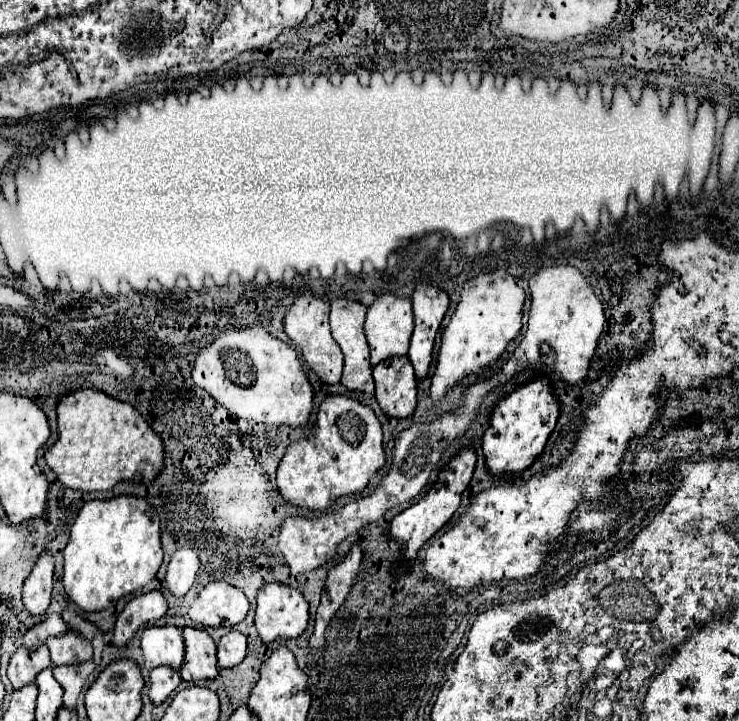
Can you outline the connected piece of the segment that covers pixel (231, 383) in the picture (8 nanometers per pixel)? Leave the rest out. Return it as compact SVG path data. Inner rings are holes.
M262 326L228 330L198 352L192 380L230 414L266 426L306 428L314 406L314 390L300 366L296 350L270 336Z

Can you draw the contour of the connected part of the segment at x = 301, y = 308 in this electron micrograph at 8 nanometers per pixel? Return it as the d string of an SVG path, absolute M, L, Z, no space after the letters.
M298 296L296 302L290 306L286 318L284 318L284 332L292 340L296 350L302 354L308 368L320 378L322 384L330 386L330 384L340 382L344 358L342 358L340 346L336 346L336 340L330 334L328 312L330 312L328 302L324 302L320 298L314 298L314 296Z

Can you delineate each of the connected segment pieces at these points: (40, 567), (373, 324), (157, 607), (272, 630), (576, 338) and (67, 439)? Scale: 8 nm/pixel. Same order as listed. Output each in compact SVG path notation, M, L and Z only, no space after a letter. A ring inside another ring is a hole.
M42 554L24 582L24 606L32 616L42 616L50 606L54 560L50 554Z
M380 296L366 314L366 324L364 324L364 334L370 344L370 356L372 356L372 366L394 358L394 356L406 356L408 346L410 346L410 336L414 330L414 316L412 316L412 304L408 298L400 296Z
M152 590L152 592L146 592L142 596L132 598L126 604L124 612L116 620L114 644L118 648L126 646L134 638L138 628L148 626L152 622L158 622L166 614L166 610L168 610L168 604L158 590Z
M284 584L262 586L256 606L256 630L264 644L276 638L298 638L308 626L308 602Z
M550 266L532 276L530 294L530 320L520 348L538 348L540 342L550 342L554 348L554 364L550 372L554 372L568 388L586 382L590 362L596 354L598 340L606 326L604 308L592 292L592 286L586 282L580 270L572 266Z
M82 388L60 398L58 430L60 430L60 436L56 444L44 454L44 458L46 458L46 464L58 476L58 480L72 490L106 492L106 490L112 490L120 482L150 484L164 470L164 446L158 434L128 402L114 400L100 390Z

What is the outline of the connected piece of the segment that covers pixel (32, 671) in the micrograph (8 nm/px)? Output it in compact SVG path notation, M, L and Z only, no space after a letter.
M20 646L20 650L12 656L10 666L8 666L8 680L12 682L14 690L20 690L26 684L34 684L36 676L46 670L52 664L48 656L48 648L40 646L36 652L26 650Z

